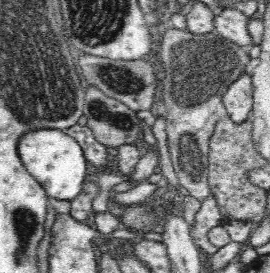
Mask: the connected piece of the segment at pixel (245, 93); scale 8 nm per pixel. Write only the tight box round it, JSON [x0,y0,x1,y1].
[222,70,253,123]

